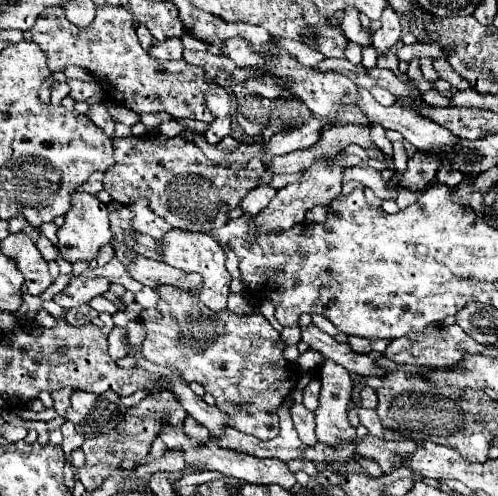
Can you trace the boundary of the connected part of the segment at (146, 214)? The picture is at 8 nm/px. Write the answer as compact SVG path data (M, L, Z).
M140 198L138 202L134 202L134 204L130 206L130 210L134 212L132 226L134 226L134 230L140 232L140 234L148 234L148 236L152 236L152 238L158 240L158 238L162 238L162 234L166 234L166 232L172 230L172 226L166 224L164 218L158 218L158 216L150 210L146 198Z

